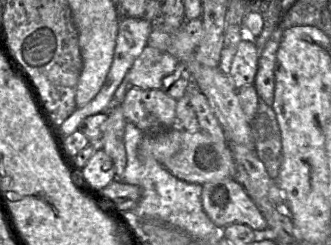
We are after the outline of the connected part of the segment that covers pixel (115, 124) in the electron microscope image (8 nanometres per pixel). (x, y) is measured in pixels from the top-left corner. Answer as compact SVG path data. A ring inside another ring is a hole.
M121 105L116 106L115 108L111 108L109 111L101 113L108 114L107 120L102 125L103 137L99 143L91 144L95 145L96 150L97 148L102 148L111 157L115 166L116 179L121 178L127 165L127 154L125 149L125 126L127 123L127 119L123 113Z

